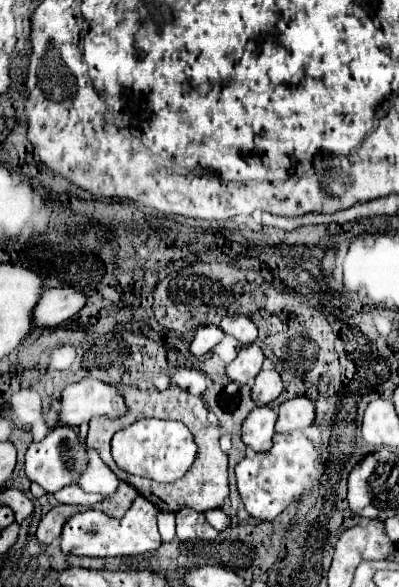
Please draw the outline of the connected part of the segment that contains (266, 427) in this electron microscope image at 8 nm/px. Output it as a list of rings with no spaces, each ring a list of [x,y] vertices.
[[[258,406],[248,414],[242,426],[242,440],[254,452],[266,452],[272,448],[276,412],[270,406]]]

